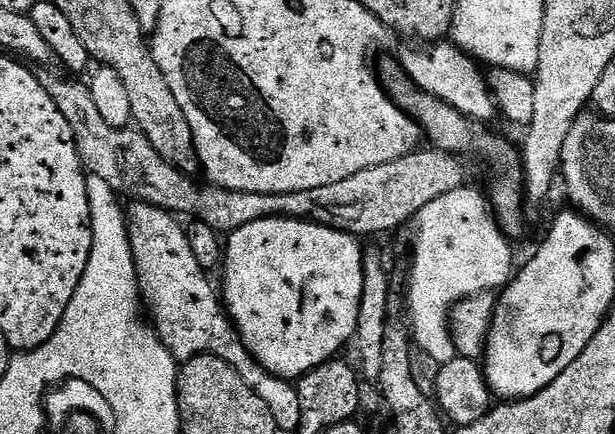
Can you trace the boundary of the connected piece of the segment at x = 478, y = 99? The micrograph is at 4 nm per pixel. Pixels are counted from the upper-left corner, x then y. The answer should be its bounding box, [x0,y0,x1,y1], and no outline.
[400,41,496,124]

